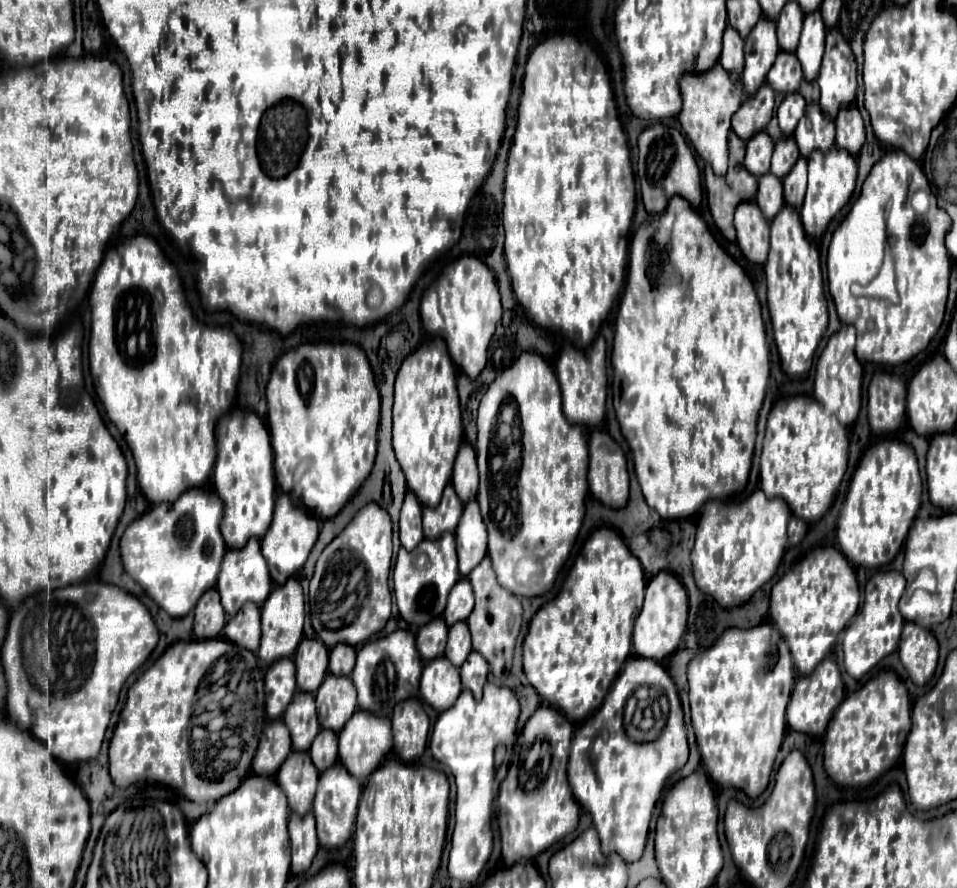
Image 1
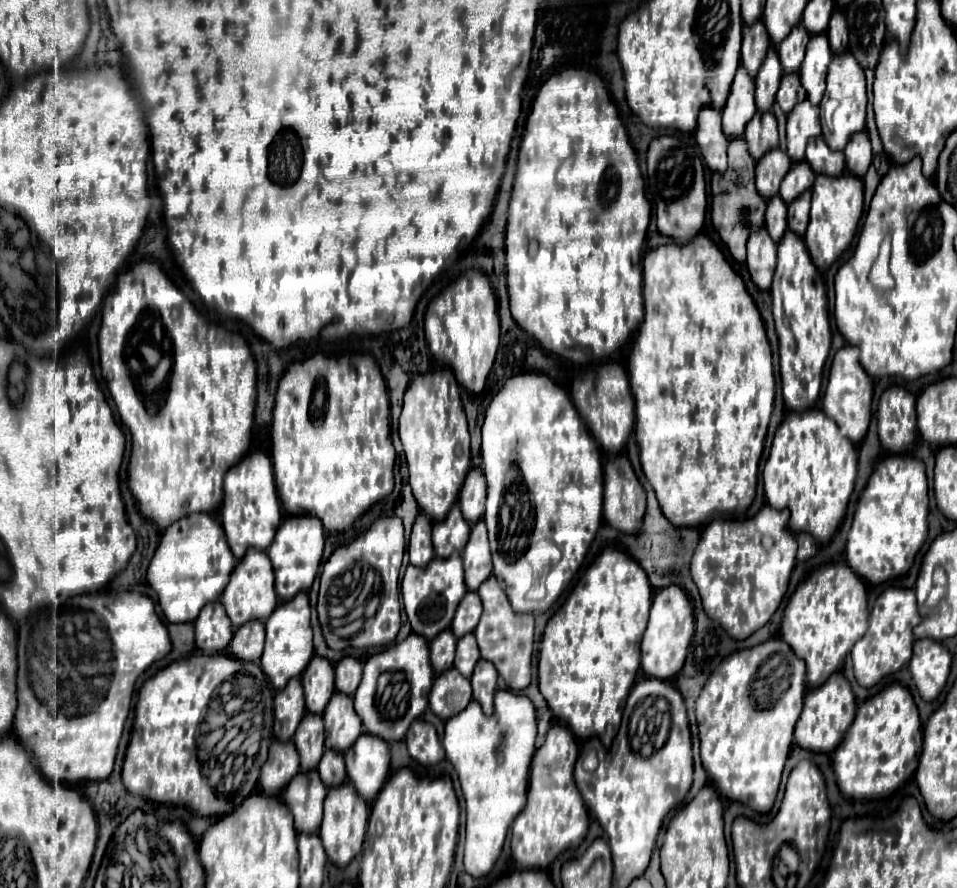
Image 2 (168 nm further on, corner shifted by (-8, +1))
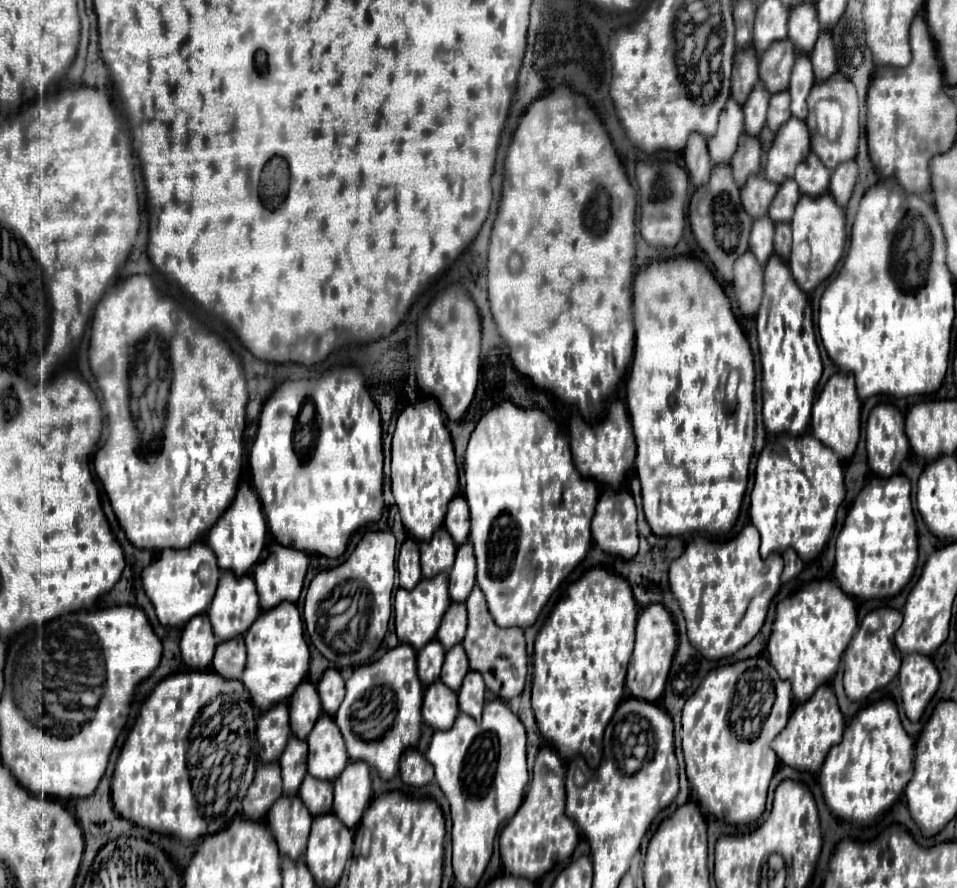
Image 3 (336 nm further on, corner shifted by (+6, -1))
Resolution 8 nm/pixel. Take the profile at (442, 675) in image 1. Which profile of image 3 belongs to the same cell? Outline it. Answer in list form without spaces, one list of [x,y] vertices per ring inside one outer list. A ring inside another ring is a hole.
[[[444,682],[430,684],[424,690],[422,700],[422,720],[432,726],[434,730],[448,730],[452,728],[458,716],[458,696],[452,692]]]

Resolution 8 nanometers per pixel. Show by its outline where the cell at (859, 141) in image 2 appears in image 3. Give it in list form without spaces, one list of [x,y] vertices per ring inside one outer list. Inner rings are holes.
[[[854,160],[844,162],[836,170],[832,170],[828,192],[836,198],[836,202],[840,206],[848,204],[848,200],[852,196],[852,188],[856,184],[856,176],[858,176],[858,166],[856,166]]]

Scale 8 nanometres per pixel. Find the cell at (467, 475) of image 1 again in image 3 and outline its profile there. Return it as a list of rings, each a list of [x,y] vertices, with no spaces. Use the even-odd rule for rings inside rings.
[[[458,494],[456,500],[448,504],[448,516],[444,520],[444,526],[456,544],[464,544],[464,540],[468,540],[470,516],[468,516],[468,502],[464,500],[464,496]]]

